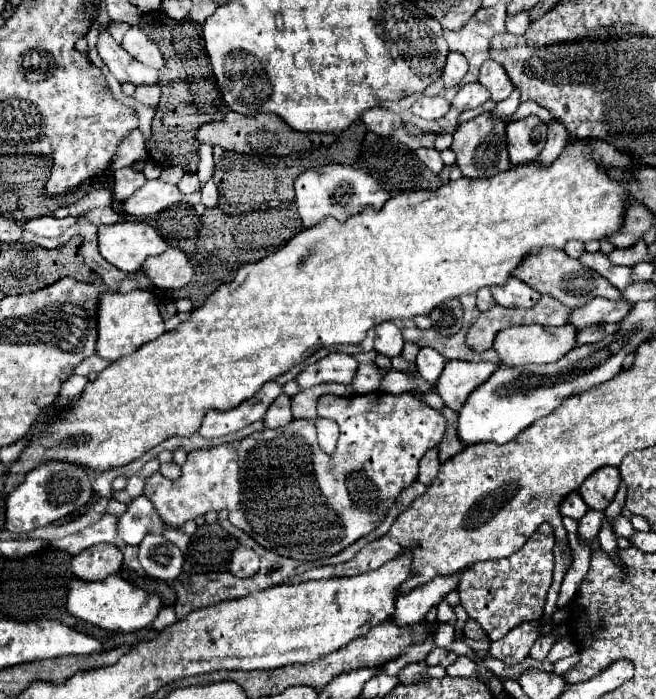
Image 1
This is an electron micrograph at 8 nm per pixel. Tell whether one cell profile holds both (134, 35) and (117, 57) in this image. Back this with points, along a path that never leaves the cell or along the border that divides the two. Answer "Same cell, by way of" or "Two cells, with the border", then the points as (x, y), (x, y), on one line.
Two cells, with the border (121, 45), (133, 58), (135, 58), (135, 60), (138, 60), (139, 62), (142, 62), (144, 65), (150, 66), (152, 69), (158, 71)

